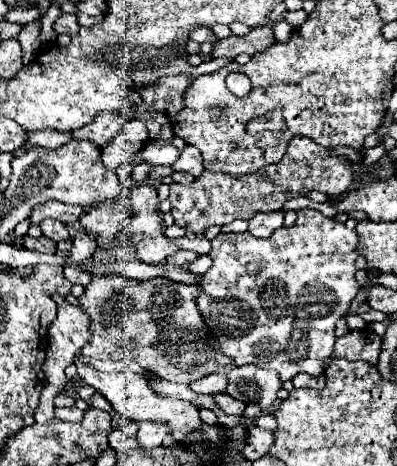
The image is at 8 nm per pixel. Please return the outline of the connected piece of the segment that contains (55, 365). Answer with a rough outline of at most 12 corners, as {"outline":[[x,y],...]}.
{"outline":[[60,296],[48,328],[44,376],[34,420],[54,418],[54,398],[92,338],[88,314]]}

